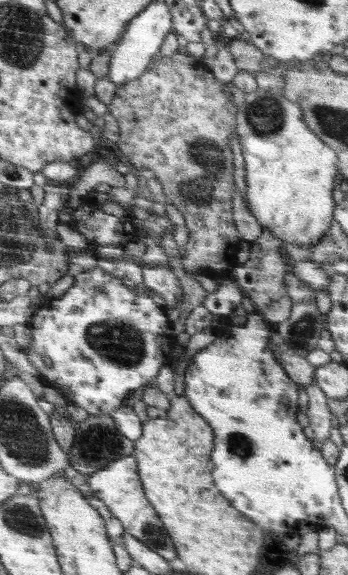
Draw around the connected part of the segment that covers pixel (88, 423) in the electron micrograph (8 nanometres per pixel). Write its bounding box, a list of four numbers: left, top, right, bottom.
[71,415,136,477]

